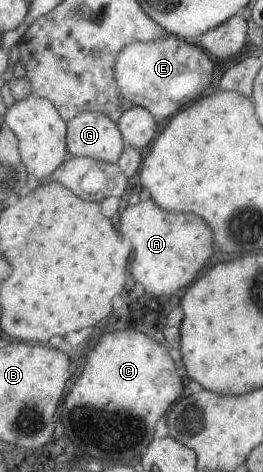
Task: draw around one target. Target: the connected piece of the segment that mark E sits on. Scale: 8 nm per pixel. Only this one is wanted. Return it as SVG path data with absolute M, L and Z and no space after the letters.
M169 34L163 40L156 42L136 41L128 45L122 50L117 60L116 76L121 93L125 98L133 102L135 106L146 107L158 120L162 120L165 117L179 114L181 107L197 102L197 99L203 95L203 91L209 89L213 81L213 73L215 73L213 60L211 55L207 55L207 51L203 51L202 47L195 47L195 42Z

